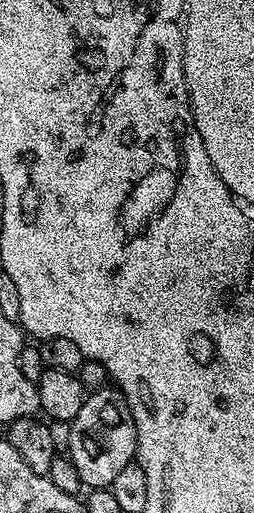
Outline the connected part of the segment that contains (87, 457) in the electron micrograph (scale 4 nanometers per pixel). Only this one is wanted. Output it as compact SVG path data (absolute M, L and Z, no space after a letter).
M103 388L87 393L80 412L70 423L70 449L68 457L76 464L80 480L86 488L108 488L116 475L135 461L138 437L132 420L130 405L118 388Z

